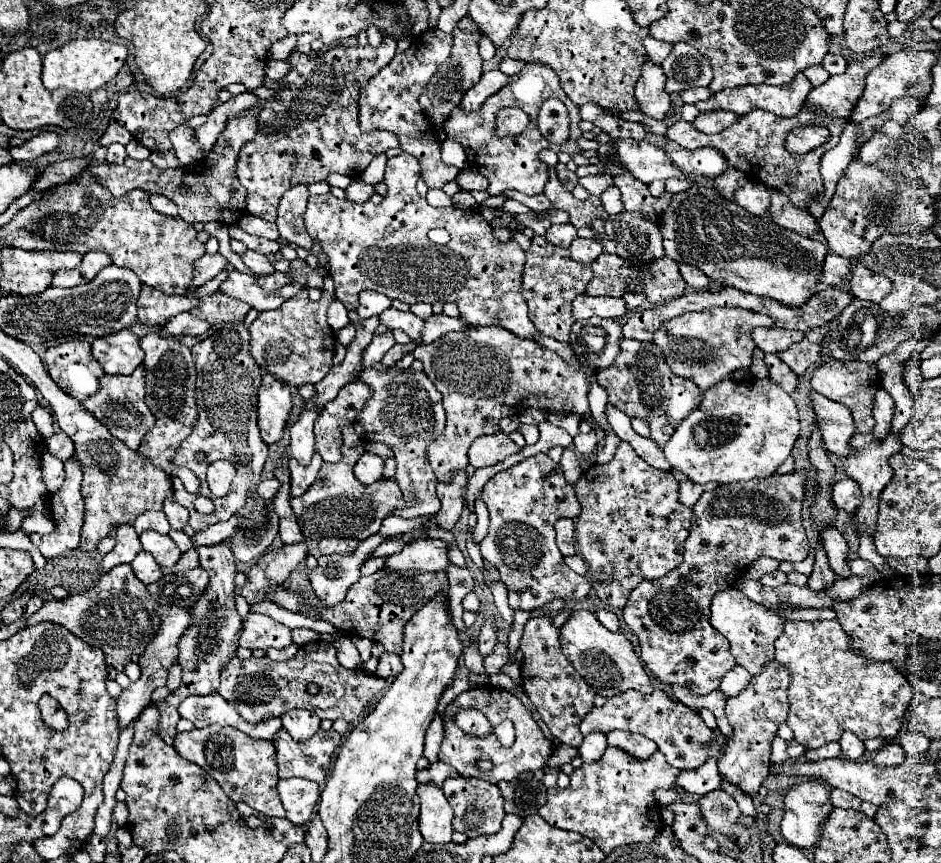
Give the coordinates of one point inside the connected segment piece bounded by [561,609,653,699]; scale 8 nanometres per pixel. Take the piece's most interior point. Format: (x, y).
(606, 660)

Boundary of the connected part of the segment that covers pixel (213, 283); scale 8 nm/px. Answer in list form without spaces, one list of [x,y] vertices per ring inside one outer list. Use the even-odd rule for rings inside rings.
[[[227,270],[222,271],[213,278],[211,281],[208,281],[205,285],[201,286],[200,288],[196,289],[192,295],[197,298],[201,298],[216,292],[219,288],[219,285],[227,279],[228,272]]]

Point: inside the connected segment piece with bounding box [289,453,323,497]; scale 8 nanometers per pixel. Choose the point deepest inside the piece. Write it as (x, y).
(302, 476)

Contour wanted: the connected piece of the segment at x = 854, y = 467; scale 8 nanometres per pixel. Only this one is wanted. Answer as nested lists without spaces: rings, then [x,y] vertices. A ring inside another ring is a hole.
[[[855,433],[851,439],[851,445],[859,451],[853,457],[843,459],[843,471],[855,479],[863,491],[863,505],[855,511],[855,519],[863,523],[863,529],[869,531],[869,535],[873,535],[875,531],[875,521],[877,521],[877,505],[879,505],[879,493],[883,491],[883,487],[891,481],[893,477],[893,469],[889,467],[889,457],[897,451],[901,451],[903,443],[901,443],[901,435],[895,433],[887,433],[885,439],[875,439],[871,433]]]

